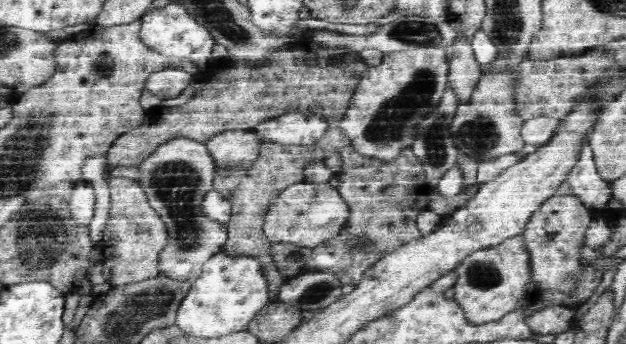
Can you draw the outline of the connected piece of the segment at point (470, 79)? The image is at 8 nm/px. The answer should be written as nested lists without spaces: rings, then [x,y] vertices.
[[[459,37],[450,49],[455,57],[455,59],[451,59],[451,63],[455,63],[455,67],[451,67],[451,71],[449,71],[451,91],[455,93],[457,103],[471,103],[473,95],[479,87],[479,81],[481,81],[481,73],[475,67],[478,62],[475,61],[472,45],[469,41],[464,41]]]

